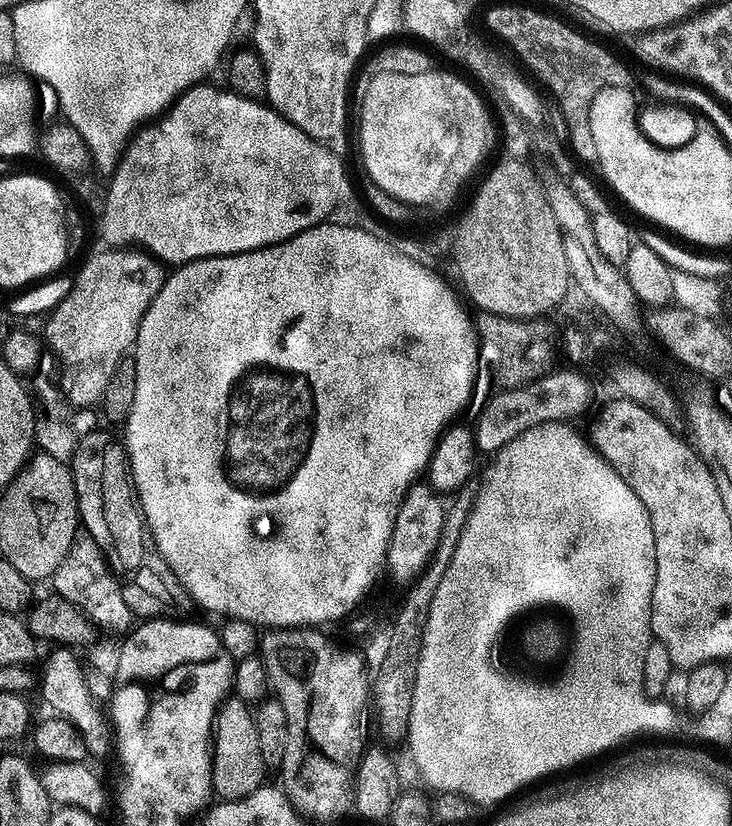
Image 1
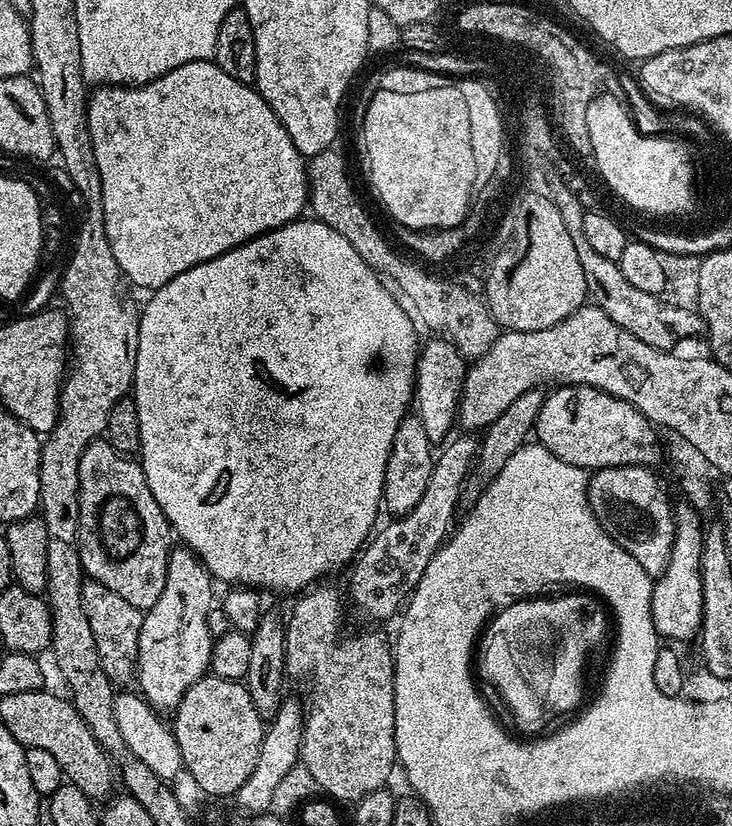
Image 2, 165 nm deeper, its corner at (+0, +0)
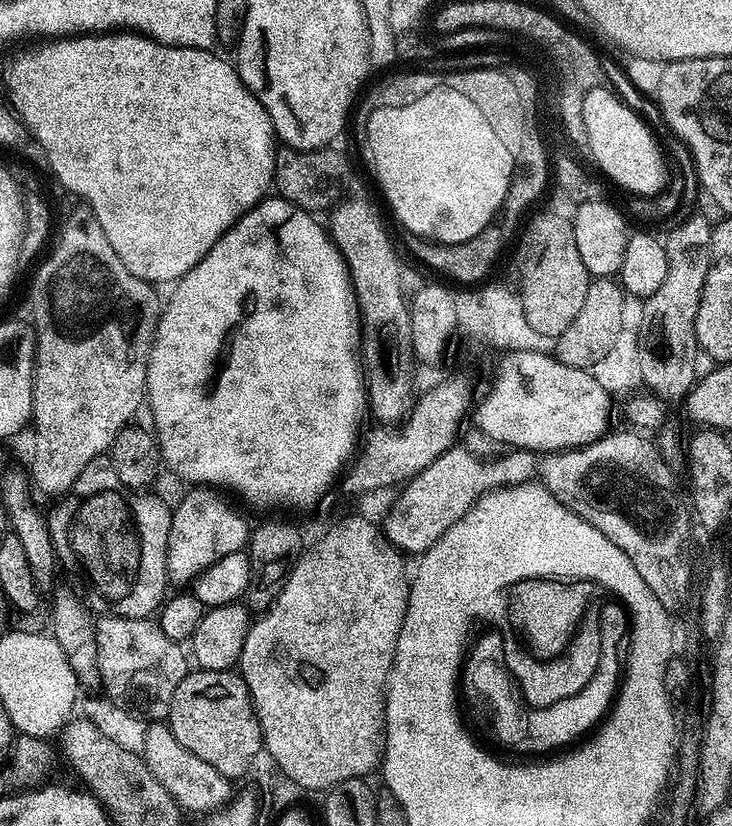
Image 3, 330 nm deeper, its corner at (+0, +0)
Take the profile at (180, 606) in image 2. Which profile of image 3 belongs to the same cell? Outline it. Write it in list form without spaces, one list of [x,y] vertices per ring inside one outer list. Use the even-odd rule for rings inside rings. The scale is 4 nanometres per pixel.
[[[196,486],[188,491],[192,492],[186,493],[184,501],[172,508],[166,566],[168,579],[173,585],[187,585],[195,581],[211,564],[218,562],[218,558],[245,551],[250,539],[250,524],[230,508],[217,491],[204,486]]]

